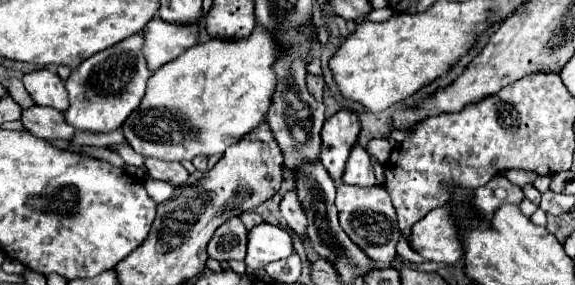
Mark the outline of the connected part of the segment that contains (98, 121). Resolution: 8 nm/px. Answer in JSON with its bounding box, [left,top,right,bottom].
[65,32,151,132]

